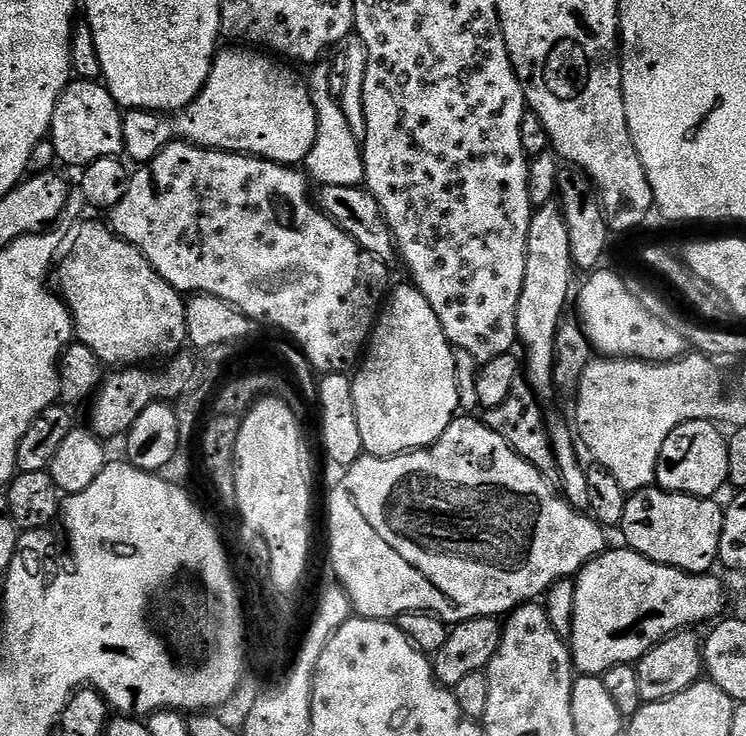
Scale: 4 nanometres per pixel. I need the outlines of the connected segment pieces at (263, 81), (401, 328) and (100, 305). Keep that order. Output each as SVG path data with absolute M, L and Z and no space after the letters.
M228 46L225 52L224 49L217 51L204 89L196 95L194 102L190 102L175 114L132 110L124 116L124 152L127 159L136 160L137 165L146 164L168 144L173 143L175 138L180 142L196 144L199 148L241 152L243 156L260 156L263 160L274 161L275 164L303 165L318 134L318 104L312 101L307 86L290 69L279 68L275 62L277 63L271 55L260 50L249 50L244 46Z
M405 282L395 288L396 285L378 313L370 343L352 380L358 430L368 456L400 456L403 452L429 448L443 434L446 426L456 419L460 406L458 382L454 378L454 349L442 330L442 322L438 322L438 314L430 310L430 302L426 302L426 298L411 283Z
M87 220L75 229L76 237L73 238L72 245L70 240L67 245L68 253L67 248L63 253L64 261L62 256L58 264L58 292L72 314L75 339L94 350L94 354L104 366L140 366L145 362L152 362L148 360L155 356L171 358L177 355L188 339L185 297L170 287L152 269L148 259L130 242L116 235L107 223L99 224L96 220Z

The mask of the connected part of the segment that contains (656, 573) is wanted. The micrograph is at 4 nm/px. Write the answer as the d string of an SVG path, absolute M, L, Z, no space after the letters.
M609 547L601 552L574 577L576 589L574 590L570 659L573 669L585 676L603 677L604 673L614 666L635 665L655 644L660 644L669 636L674 636L689 626L696 626L692 624L700 624L703 620L715 621L721 615L719 612L723 610L724 603L728 600L727 594L724 593L724 584L716 574L683 572L654 562L638 554L633 548L619 547Z

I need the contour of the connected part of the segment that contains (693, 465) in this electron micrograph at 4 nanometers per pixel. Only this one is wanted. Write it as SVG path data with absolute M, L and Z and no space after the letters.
M688 421L678 426L658 457L655 483L666 492L712 498L719 487L728 484L730 454L725 433L710 421Z

